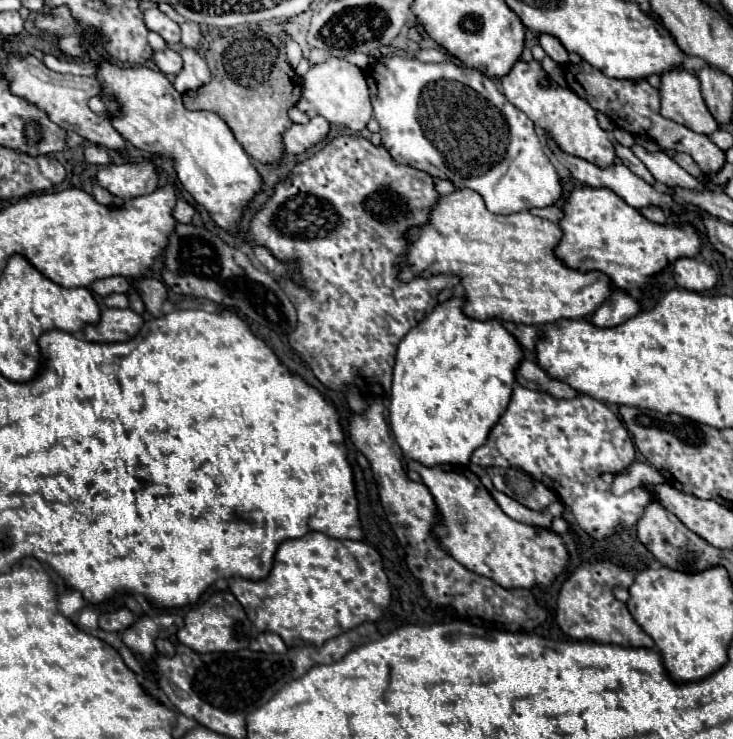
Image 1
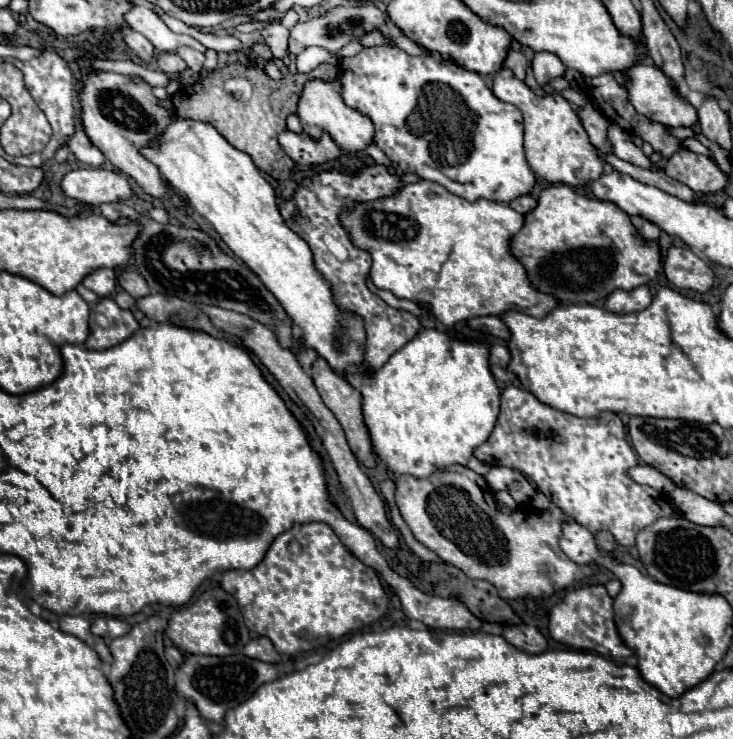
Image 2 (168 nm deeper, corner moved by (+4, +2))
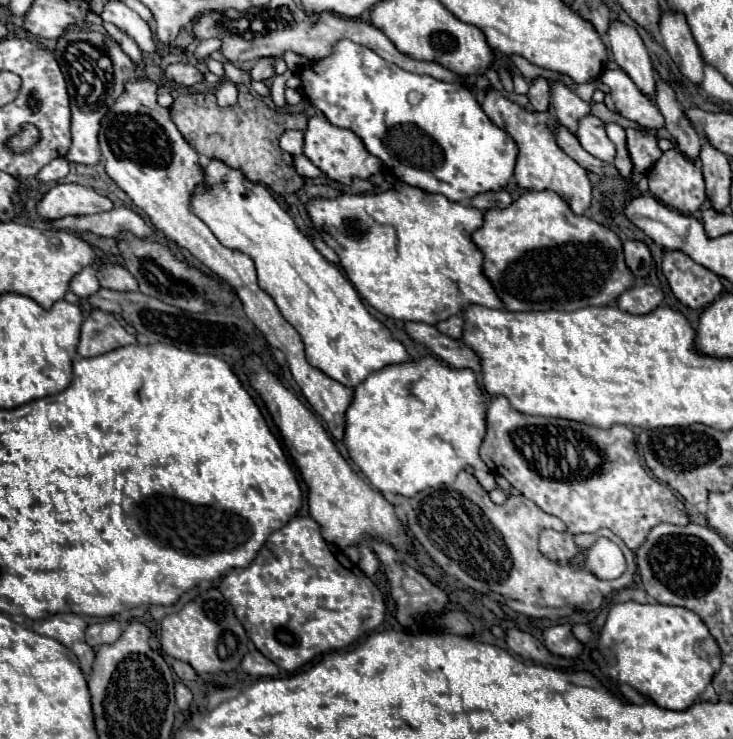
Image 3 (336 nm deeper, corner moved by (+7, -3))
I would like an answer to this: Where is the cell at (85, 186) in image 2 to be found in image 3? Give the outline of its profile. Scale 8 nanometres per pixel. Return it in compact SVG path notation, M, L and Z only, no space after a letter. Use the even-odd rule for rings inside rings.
M74 183L52 187L36 205L36 213L46 221L56 221L66 215L92 215L110 211L114 205L108 197Z

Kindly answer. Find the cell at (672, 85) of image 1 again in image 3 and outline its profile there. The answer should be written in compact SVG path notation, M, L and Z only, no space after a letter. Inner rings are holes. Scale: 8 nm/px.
M622 69L602 71L600 83L608 89L604 105L610 111L638 123L648 131L654 131L664 125L664 117L660 115L656 103L648 101L648 97L644 97L644 93L640 93L640 89L632 85L632 79Z

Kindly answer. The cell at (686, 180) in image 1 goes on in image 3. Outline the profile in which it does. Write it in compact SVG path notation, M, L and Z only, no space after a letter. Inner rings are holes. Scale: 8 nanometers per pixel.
M594 115L582 117L578 121L576 139L582 145L582 149L588 151L592 157L606 161L606 163L614 161L614 143L608 139L604 131L604 123L598 117Z

